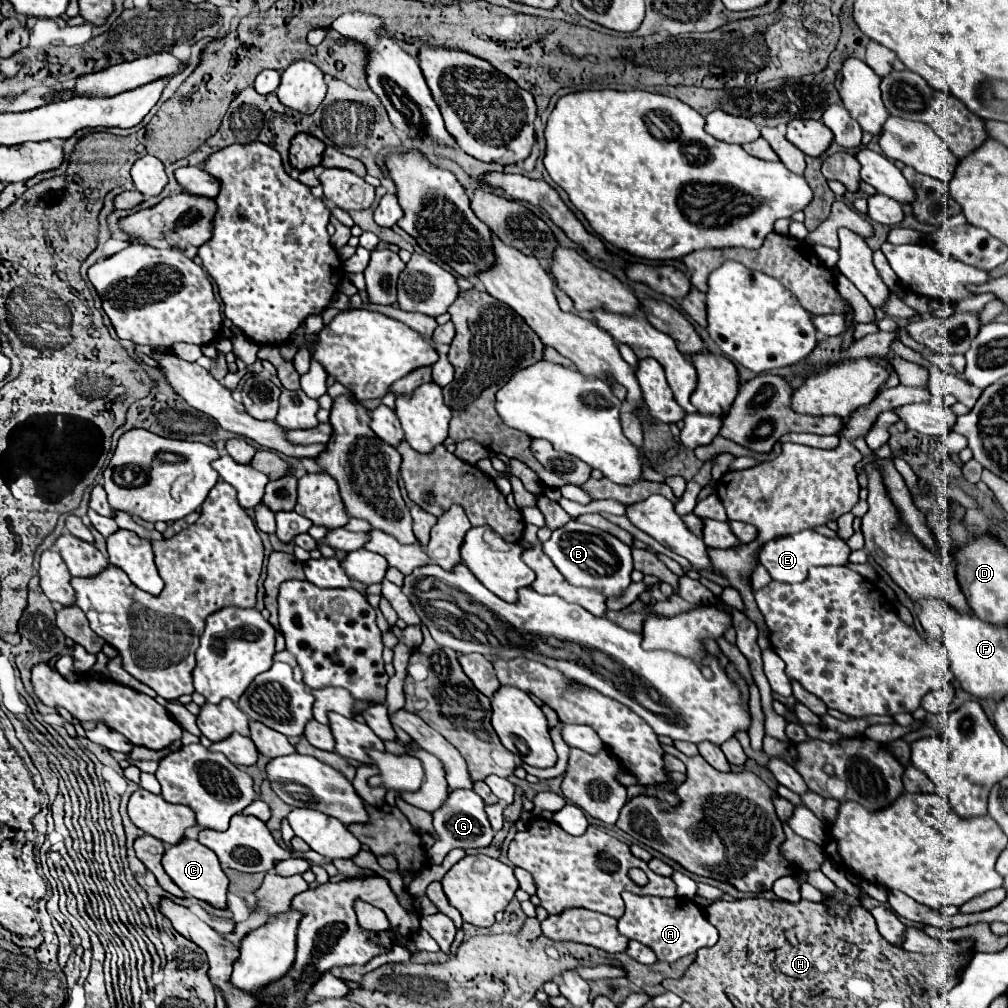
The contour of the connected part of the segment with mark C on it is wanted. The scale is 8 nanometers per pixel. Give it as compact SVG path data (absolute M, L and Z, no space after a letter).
M184 837L180 843L166 847L162 855L162 867L172 877L172 881L188 895L202 899L214 907L226 907L226 893L228 893L228 877L224 875L216 853L202 843Z

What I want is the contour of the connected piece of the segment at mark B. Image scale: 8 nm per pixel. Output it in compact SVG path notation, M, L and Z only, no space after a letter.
M572 519L564 527L554 529L552 537L544 543L544 553L560 569L568 583L596 589L606 597L622 597L628 585L632 583L630 573L634 567L630 547L614 535L600 531L592 525L582 525Z

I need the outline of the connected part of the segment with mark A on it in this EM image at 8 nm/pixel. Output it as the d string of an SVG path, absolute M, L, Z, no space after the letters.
M622 895L626 903L626 913L618 919L618 931L634 941L648 945L658 961L676 963L678 959L696 953L702 947L712 947L718 943L718 929L708 923L708 917L700 905L692 899L668 899L668 897L654 897L654 895Z

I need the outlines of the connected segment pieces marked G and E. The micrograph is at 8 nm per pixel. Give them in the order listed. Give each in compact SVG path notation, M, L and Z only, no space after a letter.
M454 789L448 793L448 799L434 813L434 831L438 833L438 841L428 849L428 855L430 861L436 865L440 865L448 855L448 851L452 851L454 847L462 847L462 849L486 847L494 837L494 831L484 813L484 801L472 789Z
M798 531L794 535L778 537L768 541L760 551L760 563L766 567L774 581L782 583L800 583L808 577L808 569L812 565L846 565L850 555L850 547L842 539L830 539L816 531Z

